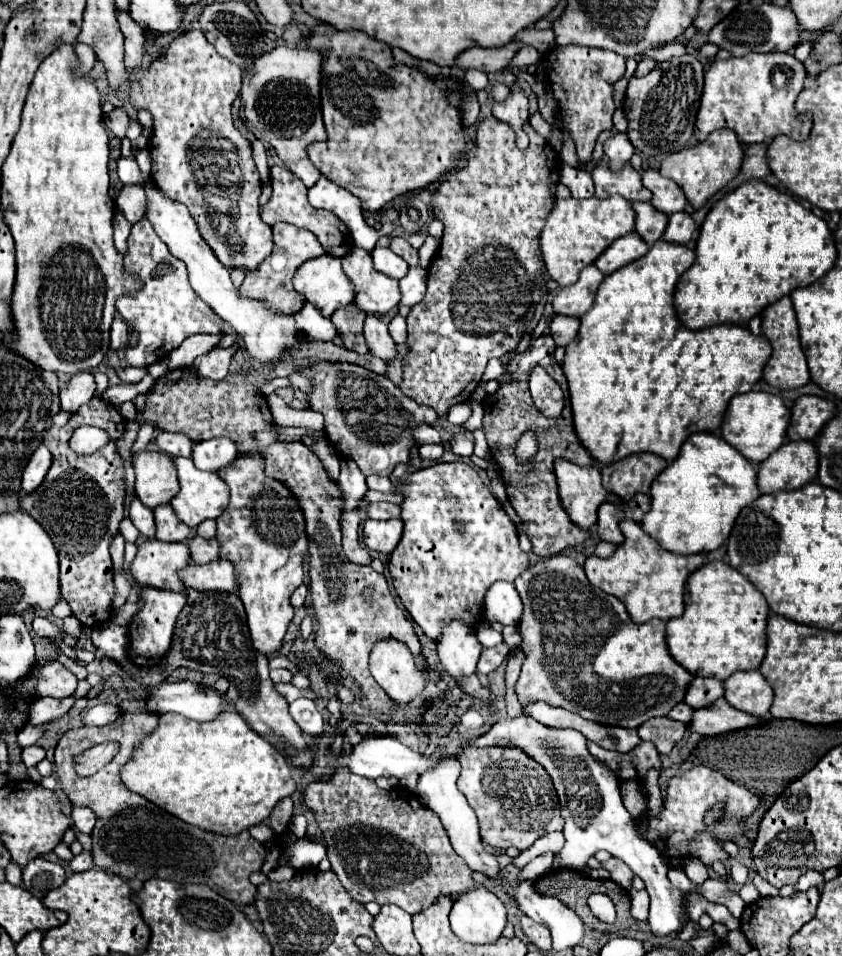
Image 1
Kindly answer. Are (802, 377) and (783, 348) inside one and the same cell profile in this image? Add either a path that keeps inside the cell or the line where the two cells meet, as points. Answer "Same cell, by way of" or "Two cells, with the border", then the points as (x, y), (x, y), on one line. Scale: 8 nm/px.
Same cell, by way of (798, 358)

